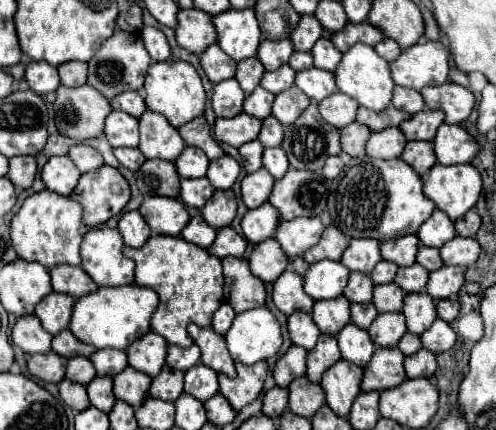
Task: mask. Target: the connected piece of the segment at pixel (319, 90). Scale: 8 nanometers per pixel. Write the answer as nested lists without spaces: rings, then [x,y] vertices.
[[[317,67],[299,71],[295,85],[311,99],[311,103],[321,103],[325,97],[337,91],[335,75],[329,71],[321,71]]]

